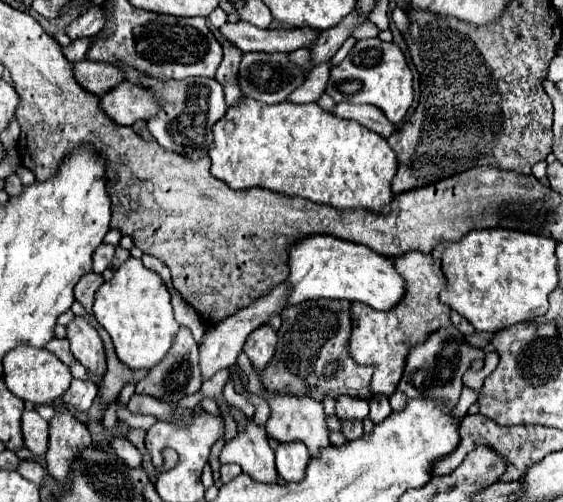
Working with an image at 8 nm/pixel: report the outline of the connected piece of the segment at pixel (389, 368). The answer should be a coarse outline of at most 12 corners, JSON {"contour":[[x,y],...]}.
{"contour":[[394,259],[404,299],[388,313],[352,303],[350,353],[390,397],[410,349],[440,327],[438,259]]}

